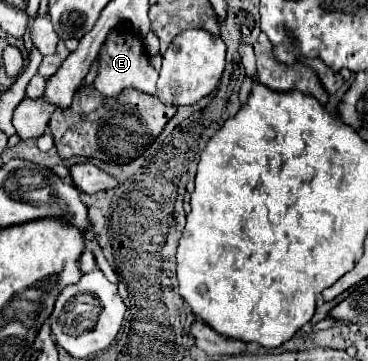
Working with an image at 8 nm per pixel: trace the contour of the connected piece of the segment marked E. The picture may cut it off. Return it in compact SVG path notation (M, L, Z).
M119 28L111 30L107 36L103 48L101 48L101 64L99 64L99 74L93 82L93 86L107 98L117 96L125 88L135 88L145 94L155 94L155 82L157 82L157 72L149 64L147 50L143 48L141 38L135 32L119 32Z

